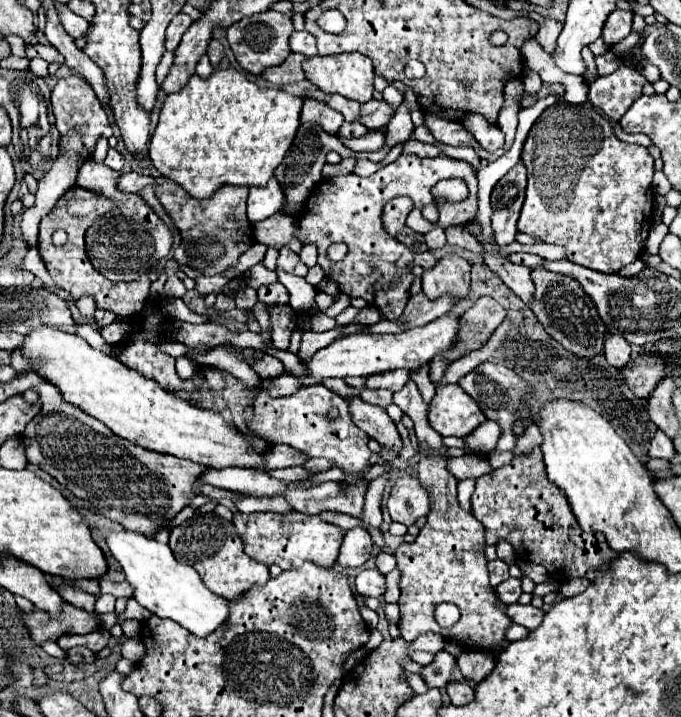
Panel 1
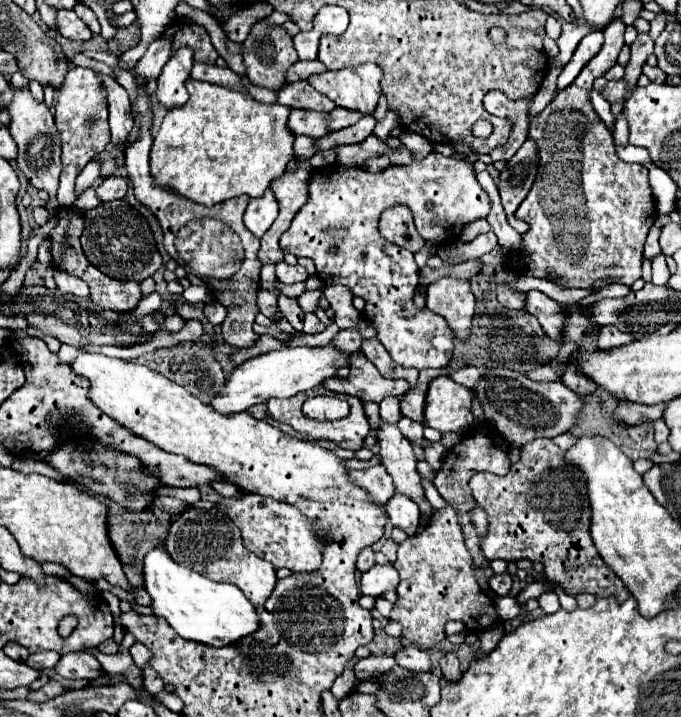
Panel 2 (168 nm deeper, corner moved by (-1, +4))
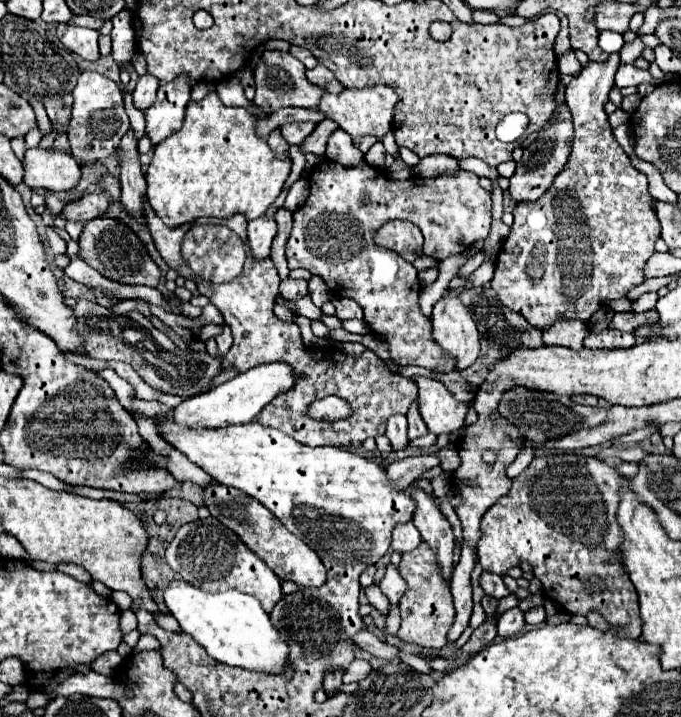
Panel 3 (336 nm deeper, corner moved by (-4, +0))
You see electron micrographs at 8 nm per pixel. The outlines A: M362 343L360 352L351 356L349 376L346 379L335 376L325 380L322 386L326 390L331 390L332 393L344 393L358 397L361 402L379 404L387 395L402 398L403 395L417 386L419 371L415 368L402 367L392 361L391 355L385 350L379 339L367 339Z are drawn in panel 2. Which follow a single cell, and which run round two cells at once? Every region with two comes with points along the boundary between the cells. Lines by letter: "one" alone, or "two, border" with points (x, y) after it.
A: two, border (360, 352), (383, 376), (404, 378), (411, 388)

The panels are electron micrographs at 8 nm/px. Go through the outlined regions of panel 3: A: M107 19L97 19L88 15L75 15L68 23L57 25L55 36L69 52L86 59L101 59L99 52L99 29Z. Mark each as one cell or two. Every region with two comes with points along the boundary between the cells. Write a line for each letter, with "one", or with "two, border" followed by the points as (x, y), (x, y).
A: two, border (68, 23), (84, 25), (97, 30)

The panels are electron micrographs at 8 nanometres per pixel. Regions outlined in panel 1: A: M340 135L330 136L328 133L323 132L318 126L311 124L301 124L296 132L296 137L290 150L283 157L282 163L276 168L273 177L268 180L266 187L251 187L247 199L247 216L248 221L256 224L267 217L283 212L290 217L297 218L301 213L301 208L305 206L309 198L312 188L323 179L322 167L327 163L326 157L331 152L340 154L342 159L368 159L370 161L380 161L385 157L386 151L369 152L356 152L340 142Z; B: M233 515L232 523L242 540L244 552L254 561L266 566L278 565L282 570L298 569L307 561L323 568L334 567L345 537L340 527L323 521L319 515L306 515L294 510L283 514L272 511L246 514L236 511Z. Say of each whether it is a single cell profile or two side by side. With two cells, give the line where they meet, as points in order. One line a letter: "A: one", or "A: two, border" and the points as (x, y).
A: two, border (273, 176), (281, 188), (282, 210)
B: one

